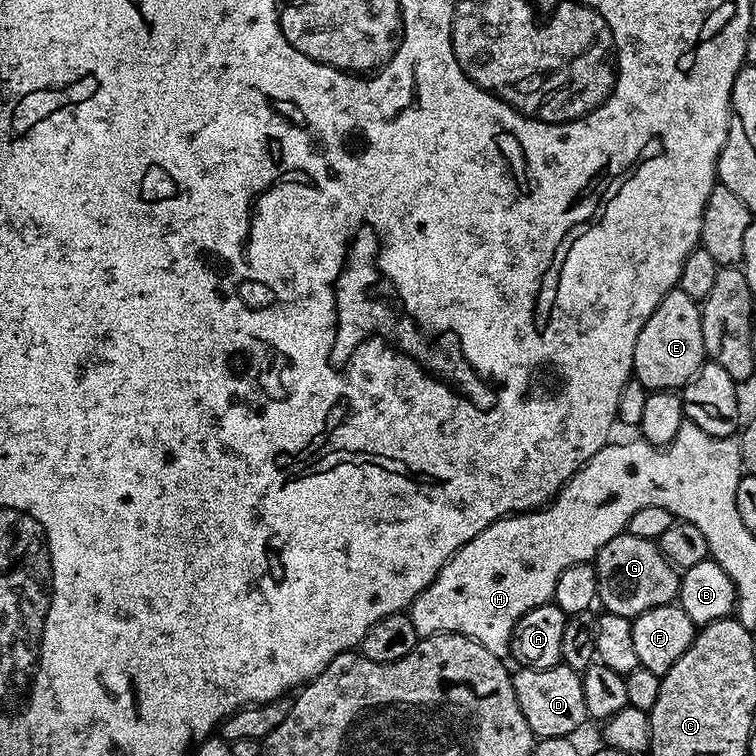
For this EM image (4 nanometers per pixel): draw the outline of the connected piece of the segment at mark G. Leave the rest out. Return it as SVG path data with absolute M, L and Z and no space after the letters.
M627 530L610 538L595 558L598 590L596 595L603 611L633 617L654 606L666 606L680 595L681 573L662 554L659 543L646 538L634 538Z

